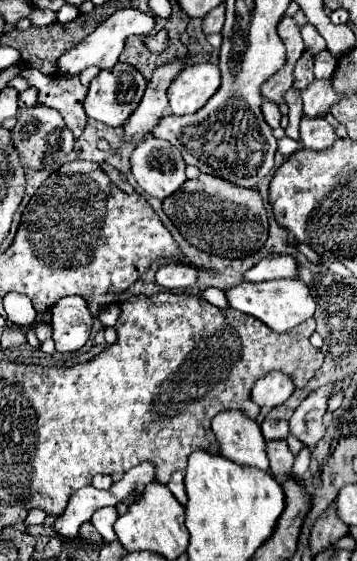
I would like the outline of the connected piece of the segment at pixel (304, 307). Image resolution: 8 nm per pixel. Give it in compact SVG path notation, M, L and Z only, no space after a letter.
M279 279L279 281L263 281L263 283L239 283L231 289L225 289L225 297L229 305L241 313L253 315L263 321L269 329L277 333L285 333L303 321L307 321L315 311L315 301L301 279Z

